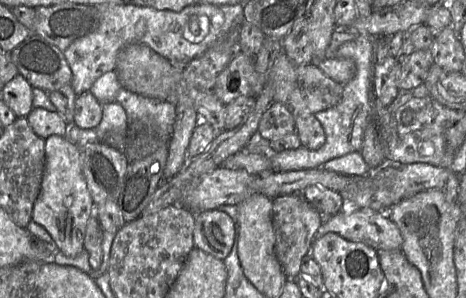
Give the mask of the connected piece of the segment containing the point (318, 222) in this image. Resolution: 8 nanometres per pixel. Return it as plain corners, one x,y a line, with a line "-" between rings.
300,194
284,195
273,200
272,224
275,235
275,254
287,278
296,280
302,260
311,255
311,247
323,224
324,216

